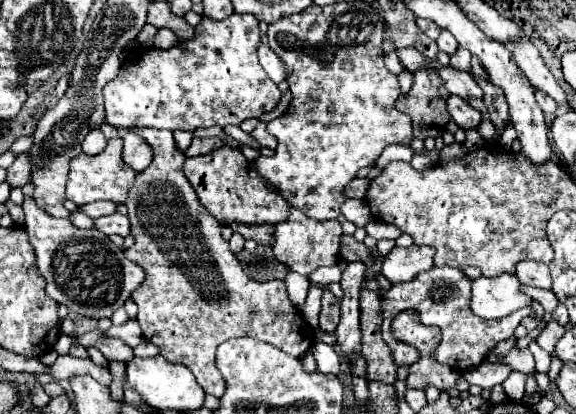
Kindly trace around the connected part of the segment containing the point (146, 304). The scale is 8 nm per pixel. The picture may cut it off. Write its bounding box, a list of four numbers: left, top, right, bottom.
[125,127,315,397]

